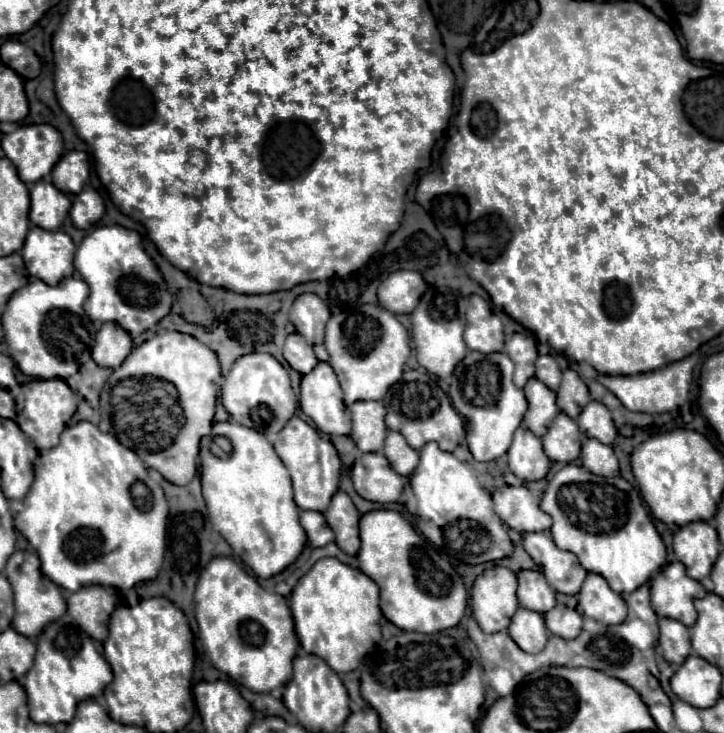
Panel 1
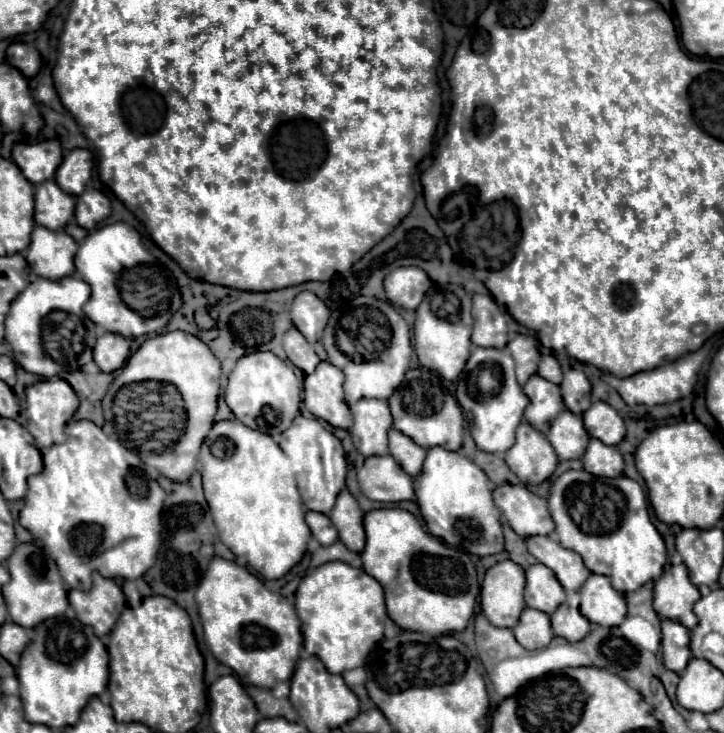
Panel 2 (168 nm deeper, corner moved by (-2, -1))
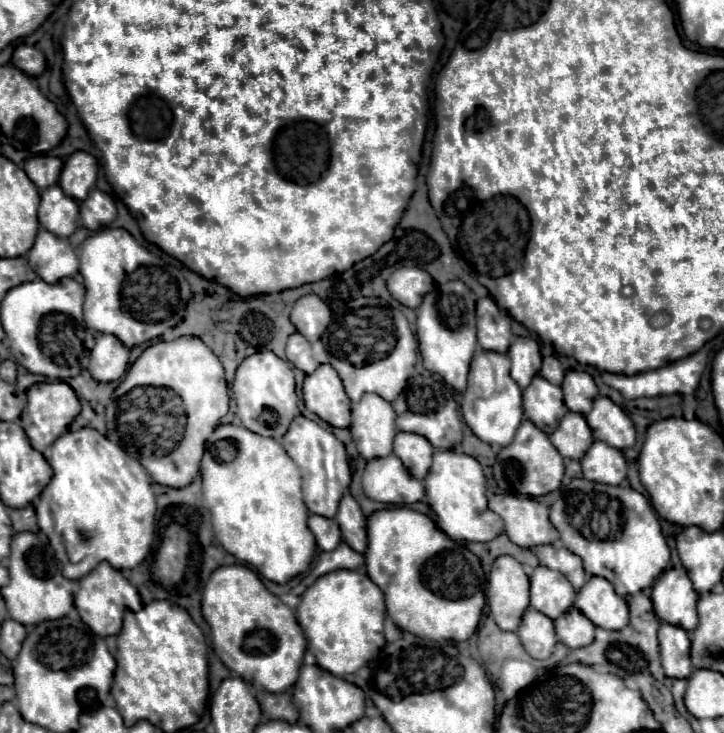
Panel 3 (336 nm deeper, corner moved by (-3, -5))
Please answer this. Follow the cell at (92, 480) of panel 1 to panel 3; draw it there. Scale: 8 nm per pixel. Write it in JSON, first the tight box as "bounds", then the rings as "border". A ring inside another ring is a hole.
{"bounds":[36,427,156,581],"border":[[[84,427],[58,437],[52,445],[48,463],[54,477],[36,501],[36,517],[40,531],[48,537],[55,557],[62,563],[63,576],[74,581],[82,579],[82,575],[88,575],[90,569],[102,561],[108,561],[118,571],[136,569],[152,551],[156,515],[156,497],[150,487],[152,481],[140,460],[126,455],[120,445],[106,439],[96,429]]]}

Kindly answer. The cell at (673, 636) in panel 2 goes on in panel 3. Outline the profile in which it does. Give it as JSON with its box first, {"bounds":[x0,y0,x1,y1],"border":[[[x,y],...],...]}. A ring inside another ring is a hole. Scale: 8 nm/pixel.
{"bounds":[658,623,692,679],"border":[[[662,623],[658,629],[658,639],[662,667],[666,675],[688,679],[692,673],[692,663],[690,663],[690,641],[686,631],[682,627]]]}

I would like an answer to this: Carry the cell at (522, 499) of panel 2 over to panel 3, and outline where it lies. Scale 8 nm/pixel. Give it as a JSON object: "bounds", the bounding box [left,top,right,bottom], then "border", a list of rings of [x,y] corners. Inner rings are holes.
{"bounds":[488,495,558,547],"border":[[[492,495],[488,507],[504,519],[506,535],[520,547],[554,543],[558,539],[558,531],[548,519],[548,507],[532,497]]]}

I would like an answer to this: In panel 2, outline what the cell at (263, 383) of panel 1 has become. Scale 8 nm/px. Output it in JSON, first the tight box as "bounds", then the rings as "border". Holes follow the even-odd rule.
{"bounds":[225,351,299,435],"border":[[[255,351],[243,355],[231,371],[225,387],[225,401],[243,425],[269,435],[279,435],[299,413],[299,379],[277,355],[269,351]]]}

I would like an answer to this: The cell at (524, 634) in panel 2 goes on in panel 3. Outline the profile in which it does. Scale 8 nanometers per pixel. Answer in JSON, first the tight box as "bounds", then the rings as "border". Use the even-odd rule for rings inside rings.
{"bounds":[518,609,556,659],"border":[[[528,609],[518,627],[518,637],[526,649],[526,653],[534,659],[548,659],[556,645],[552,619],[542,615],[540,611]]]}

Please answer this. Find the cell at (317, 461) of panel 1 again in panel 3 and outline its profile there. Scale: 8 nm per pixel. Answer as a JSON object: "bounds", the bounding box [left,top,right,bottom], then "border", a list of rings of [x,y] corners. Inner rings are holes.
{"bounds":[280,408,350,515],"border":[[[298,408],[298,415],[292,420],[292,425],[288,429],[288,433],[280,439],[280,445],[286,449],[286,453],[292,457],[292,461],[304,471],[308,473],[308,479],[304,485],[304,497],[306,497],[306,505],[310,507],[312,513],[316,515],[336,515],[338,511],[338,503],[342,499],[342,495],[348,491],[350,485],[350,465],[346,459],[346,451],[344,445],[334,437],[330,427],[321,426],[316,421],[304,417]]]}

